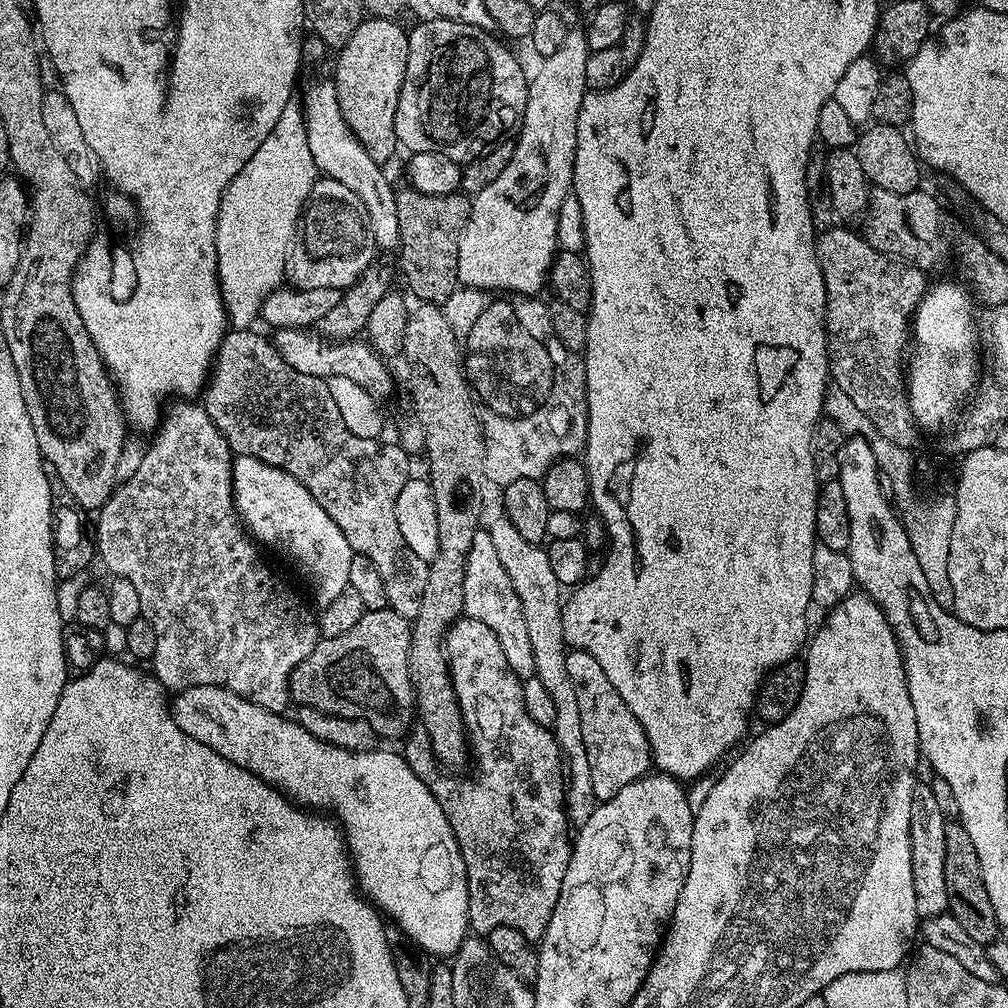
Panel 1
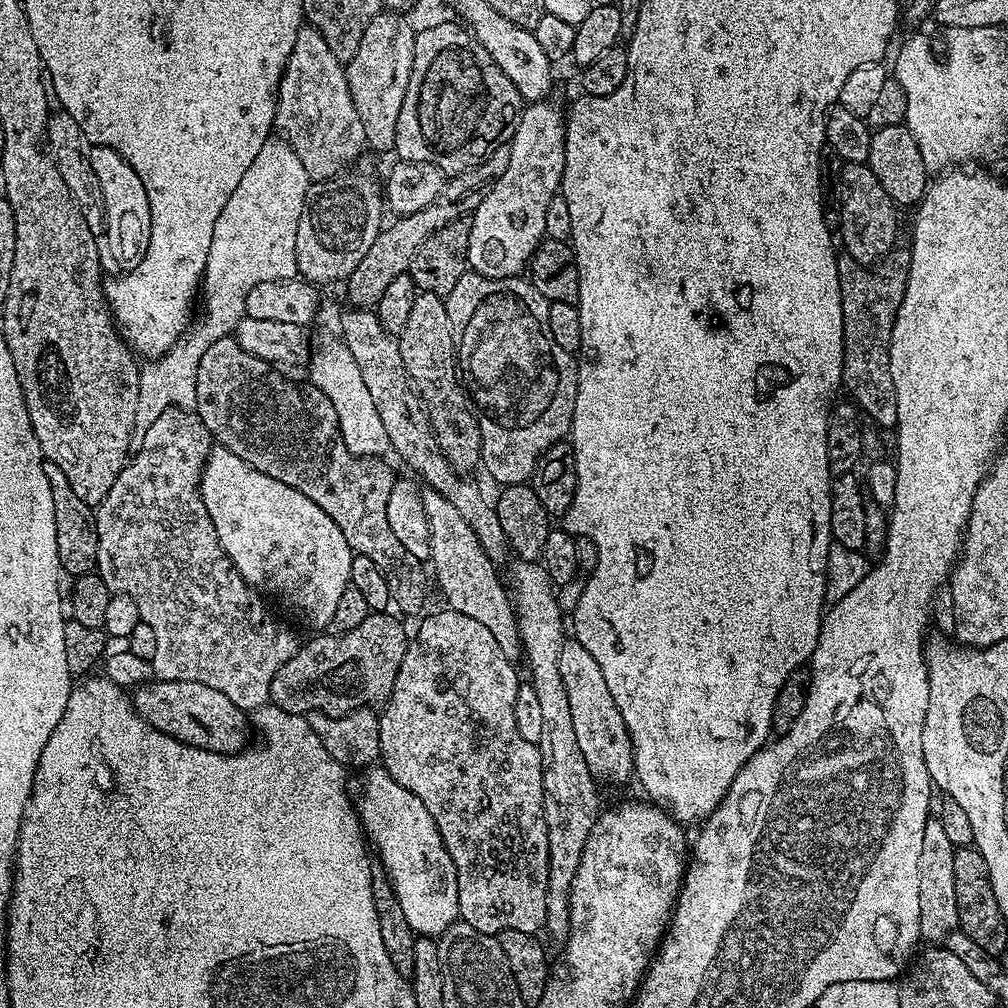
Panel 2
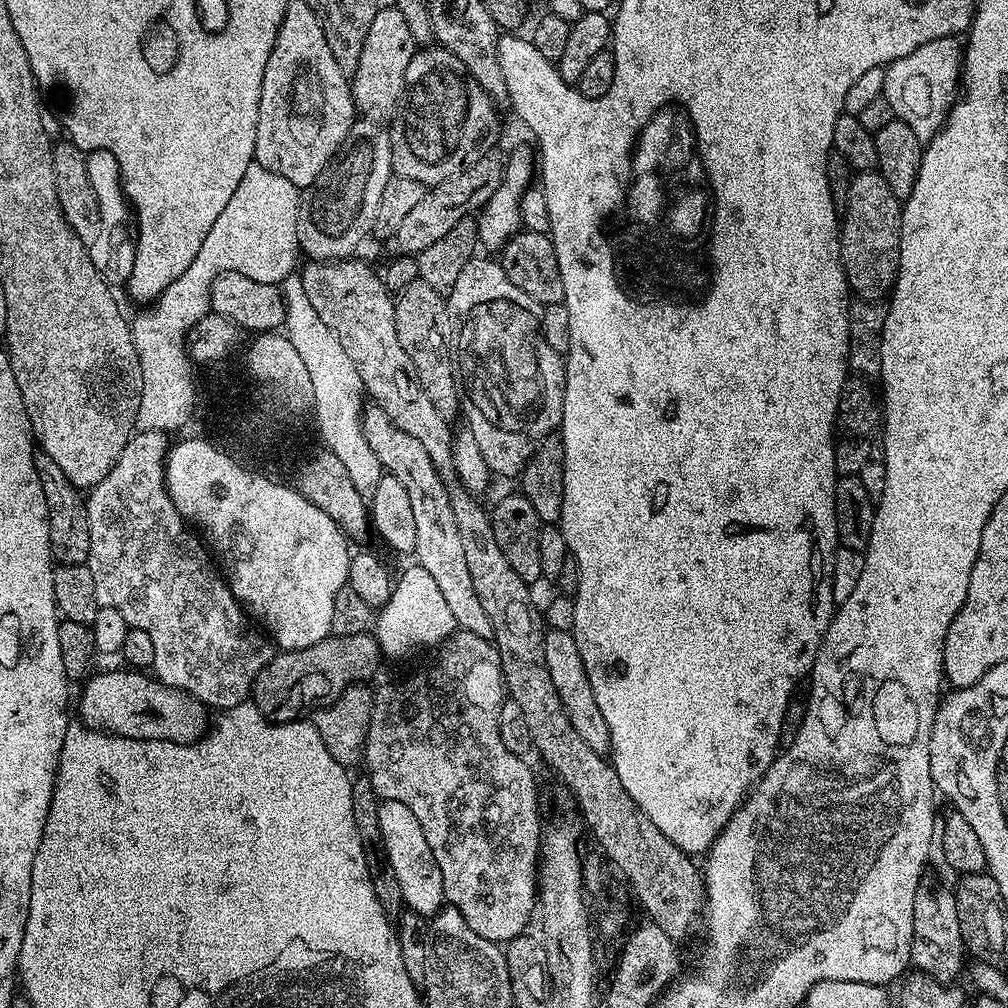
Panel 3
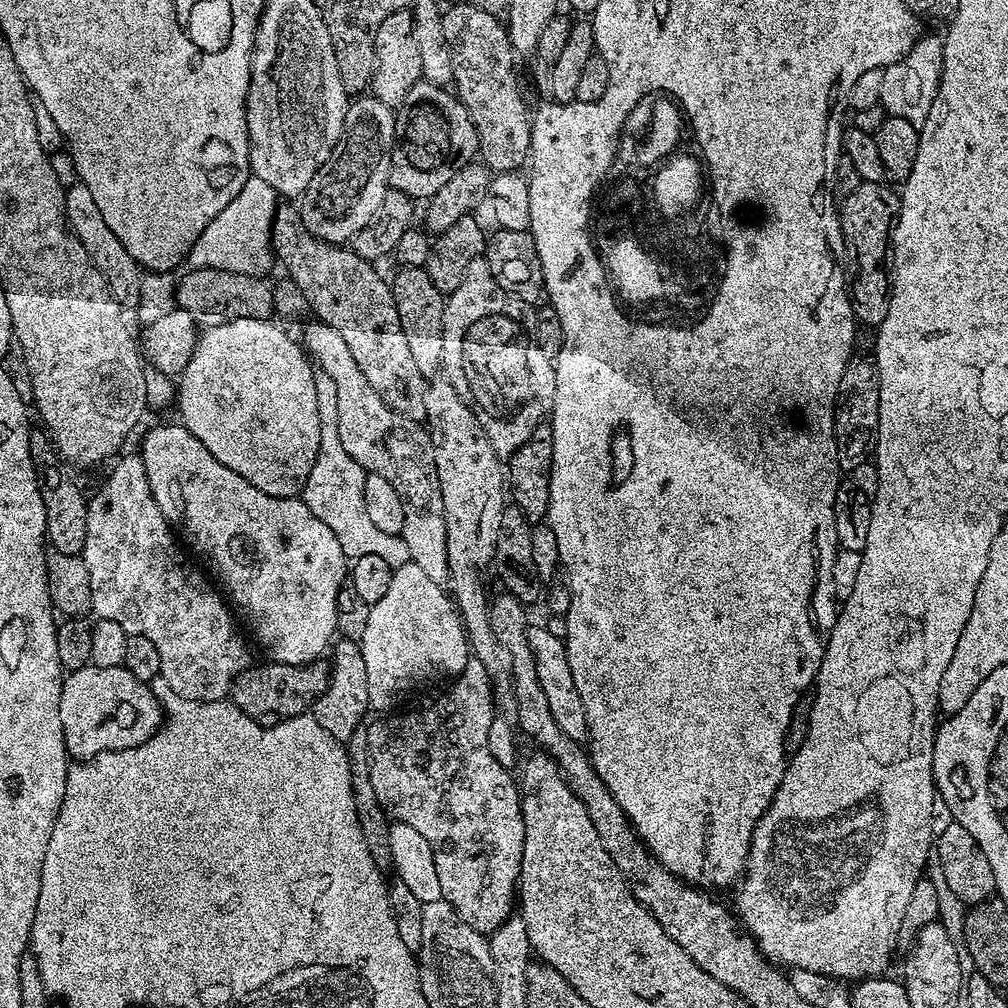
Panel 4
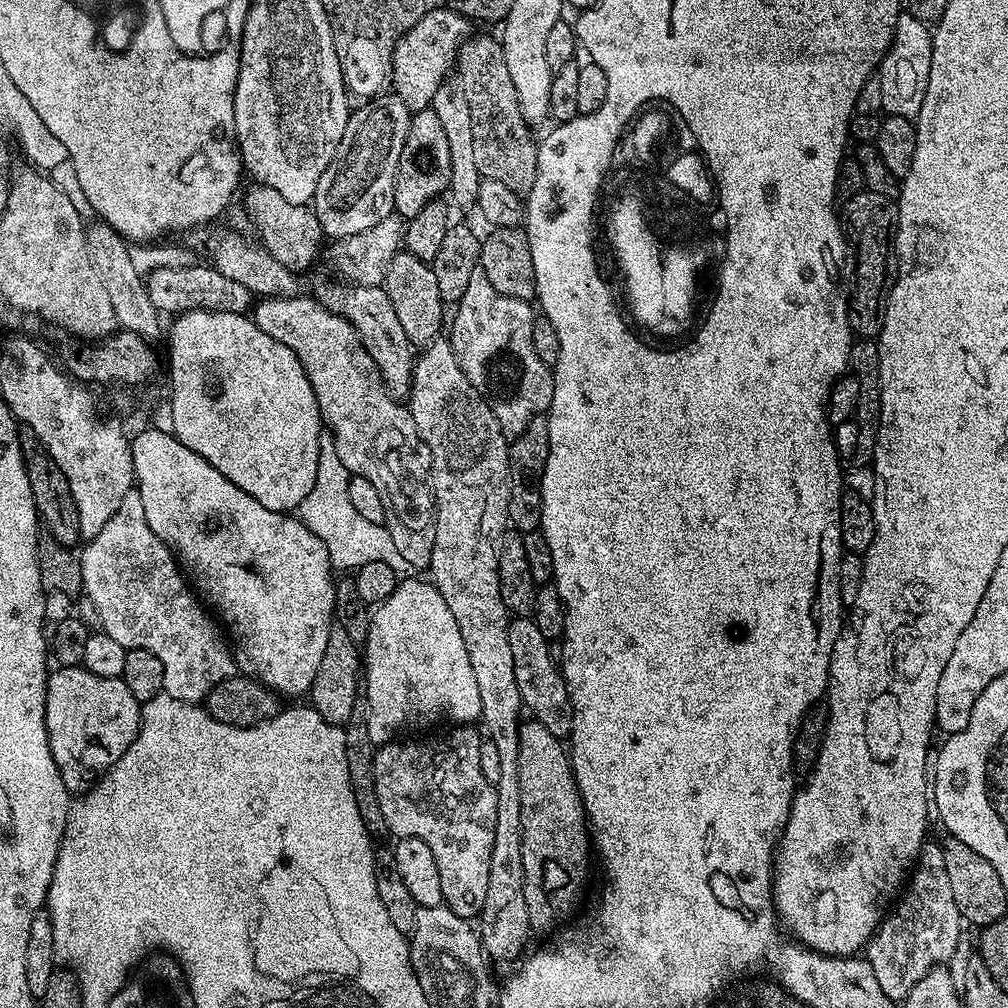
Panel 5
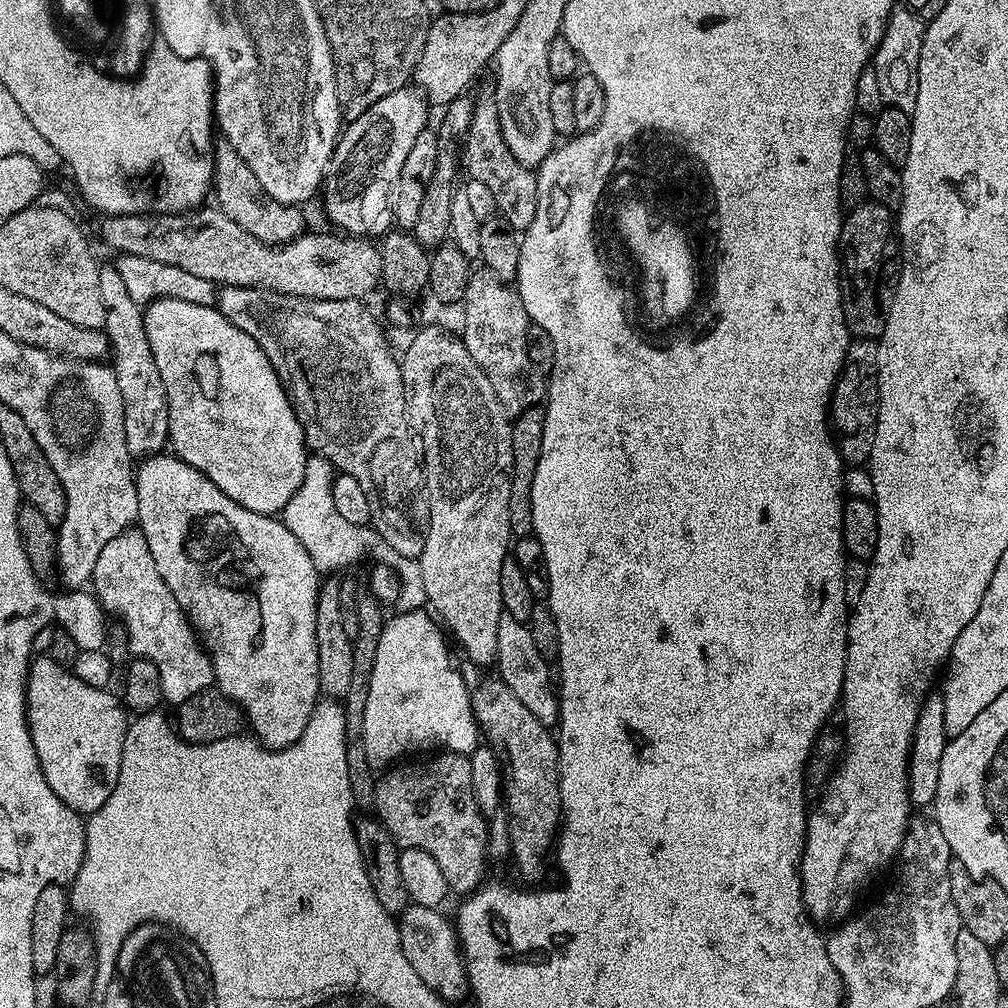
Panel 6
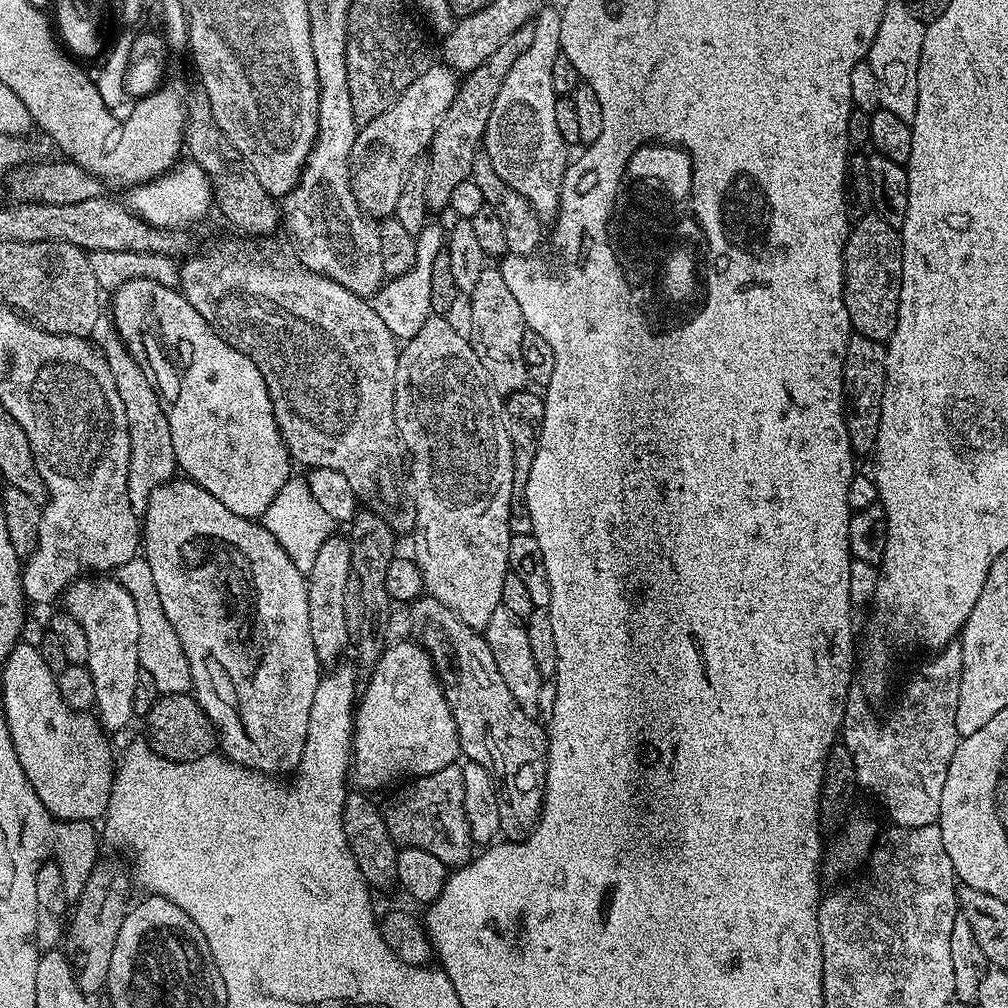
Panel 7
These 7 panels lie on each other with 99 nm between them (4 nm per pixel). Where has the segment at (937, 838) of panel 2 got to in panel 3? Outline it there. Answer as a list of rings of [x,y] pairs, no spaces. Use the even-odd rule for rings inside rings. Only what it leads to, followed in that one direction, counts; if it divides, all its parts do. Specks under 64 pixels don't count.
[[[922,884],[914,900],[914,934],[912,935],[911,963],[921,973],[931,976],[937,982],[952,982],[960,971],[965,971],[966,951],[959,929],[958,910],[955,895],[948,889],[938,890]]]

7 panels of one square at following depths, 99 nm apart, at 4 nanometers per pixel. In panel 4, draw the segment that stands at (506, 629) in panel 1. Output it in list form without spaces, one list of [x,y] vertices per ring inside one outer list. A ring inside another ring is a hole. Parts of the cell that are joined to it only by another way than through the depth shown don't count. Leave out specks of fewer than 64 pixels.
[[[319,322],[312,325],[304,332],[303,347],[307,350],[315,367],[323,375],[334,382],[334,390],[338,390],[338,436],[342,438],[342,446],[346,454],[358,462],[358,466],[364,468],[365,473],[373,472],[398,490],[398,494],[404,503],[404,525],[400,531],[404,548],[408,551],[407,559],[417,564],[434,582],[444,584],[448,578],[448,555],[446,554],[446,522],[442,510],[442,490],[438,486],[438,466],[434,466],[434,446],[431,435],[423,423],[419,420],[411,420],[386,406],[378,394],[374,394],[374,386],[366,382],[362,370],[358,370],[358,362],[354,362],[354,354],[346,346],[338,330]]]

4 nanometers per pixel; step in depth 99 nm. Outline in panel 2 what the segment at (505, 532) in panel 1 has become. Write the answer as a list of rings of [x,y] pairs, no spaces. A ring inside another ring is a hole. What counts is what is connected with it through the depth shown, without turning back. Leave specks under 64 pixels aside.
[[[520,562],[512,572],[514,588],[514,607],[516,623],[520,633],[522,653],[528,658],[530,682],[538,702],[542,705],[542,738],[538,745],[544,755],[544,817],[548,831],[548,922],[549,932],[557,942],[568,938],[571,926],[569,896],[572,883],[578,874],[586,842],[600,817],[600,792],[598,781],[592,775],[582,750],[578,748],[578,738],[572,725],[570,702],[566,698],[566,686],[562,682],[562,670],[558,670],[558,658],[562,655],[562,646],[566,639],[566,616],[560,613],[560,604],[556,601],[557,589],[548,577],[543,563]]]

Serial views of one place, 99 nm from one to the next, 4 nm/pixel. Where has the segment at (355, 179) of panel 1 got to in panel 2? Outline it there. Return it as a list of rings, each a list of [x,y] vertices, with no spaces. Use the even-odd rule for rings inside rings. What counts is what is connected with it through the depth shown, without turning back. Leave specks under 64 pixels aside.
[[[311,26],[301,27],[280,78],[276,91],[274,128],[291,146],[294,154],[298,154],[308,177],[316,182],[331,180],[343,173],[347,169],[344,167],[360,151],[365,151],[362,118],[358,118],[354,98],[350,98],[345,65],[334,58],[334,54],[330,54],[326,38],[322,38],[322,34]]]

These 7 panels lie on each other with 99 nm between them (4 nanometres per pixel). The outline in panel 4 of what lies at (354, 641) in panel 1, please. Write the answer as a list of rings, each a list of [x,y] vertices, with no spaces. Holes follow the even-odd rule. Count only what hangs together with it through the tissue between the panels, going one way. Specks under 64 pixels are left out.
[[[267,662],[250,666],[232,683],[230,699],[254,722],[271,726],[283,724],[291,716],[303,716],[311,709],[312,704],[326,690],[328,685],[329,665],[324,662],[290,666]]]

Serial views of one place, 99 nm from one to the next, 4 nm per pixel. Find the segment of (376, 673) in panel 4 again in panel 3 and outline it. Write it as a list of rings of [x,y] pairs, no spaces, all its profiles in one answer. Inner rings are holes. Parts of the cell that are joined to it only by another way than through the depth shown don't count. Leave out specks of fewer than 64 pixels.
[[[413,563],[411,567],[395,577],[392,597],[379,609],[374,620],[374,635],[385,657],[408,656],[419,648],[435,649],[458,628],[454,614],[450,614],[450,606],[446,606],[446,598],[442,598],[442,590],[438,590],[433,576],[418,563]]]

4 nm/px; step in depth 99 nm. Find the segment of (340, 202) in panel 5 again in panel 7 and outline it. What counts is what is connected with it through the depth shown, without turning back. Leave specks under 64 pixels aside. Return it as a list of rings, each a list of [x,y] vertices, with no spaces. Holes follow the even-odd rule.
[[[443,62],[429,63],[428,68],[406,86],[390,110],[357,131],[352,151],[352,193],[358,206],[373,218],[388,218],[398,206],[402,182],[417,158],[425,155],[442,114],[450,110],[458,87],[457,73]]]

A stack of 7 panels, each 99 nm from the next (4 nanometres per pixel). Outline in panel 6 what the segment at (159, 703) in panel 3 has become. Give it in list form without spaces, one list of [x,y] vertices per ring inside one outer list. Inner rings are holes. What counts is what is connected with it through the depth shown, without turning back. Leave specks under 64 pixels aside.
[[[48,654],[39,656],[28,666],[28,729],[38,754],[38,762],[42,766],[42,774],[50,790],[54,790],[54,794],[58,794],[58,798],[62,798],[70,810],[81,814],[94,813],[102,806],[102,802],[106,802],[106,798],[110,798],[118,782],[122,746],[126,742],[130,723],[129,713],[117,693],[115,696],[108,688],[86,686],[82,678],[66,670]]]

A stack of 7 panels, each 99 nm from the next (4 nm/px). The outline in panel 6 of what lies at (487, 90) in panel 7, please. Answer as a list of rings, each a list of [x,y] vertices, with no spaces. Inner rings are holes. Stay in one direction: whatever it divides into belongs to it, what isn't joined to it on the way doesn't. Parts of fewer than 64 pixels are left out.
[[[465,94],[451,100],[443,109],[441,128],[438,128],[440,145],[438,146],[438,162],[434,166],[434,175],[426,182],[426,194],[422,198],[422,206],[418,210],[418,222],[410,230],[412,235],[424,248],[432,250],[449,239],[450,202],[452,193],[457,191],[456,171],[461,171],[462,164],[458,159],[458,138],[468,135],[468,127],[472,121],[473,97]],[[457,136],[457,140],[456,140]]]

